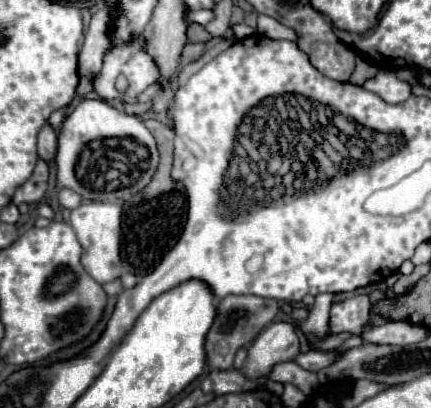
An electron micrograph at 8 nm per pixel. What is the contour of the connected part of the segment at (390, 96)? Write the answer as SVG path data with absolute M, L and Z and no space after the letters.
M379 70L375 78L363 84L363 88L375 92L389 104L399 104L411 96L411 84L397 78L393 70Z

